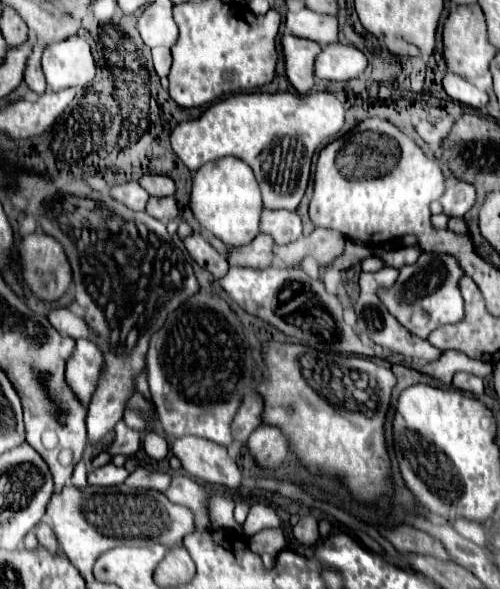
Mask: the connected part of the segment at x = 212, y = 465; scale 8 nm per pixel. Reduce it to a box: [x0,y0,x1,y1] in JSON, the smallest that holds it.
[172,435,242,489]

